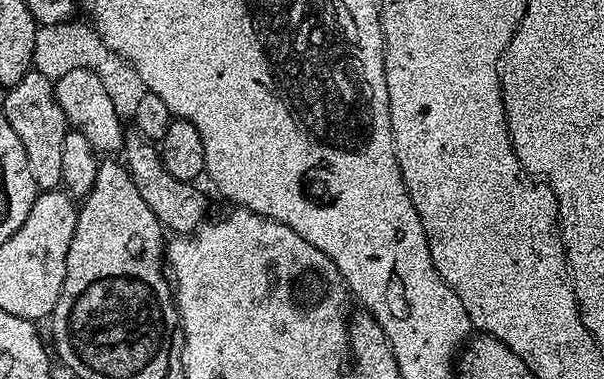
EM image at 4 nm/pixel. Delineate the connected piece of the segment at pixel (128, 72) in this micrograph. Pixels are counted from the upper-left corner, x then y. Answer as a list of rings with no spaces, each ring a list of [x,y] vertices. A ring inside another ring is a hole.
[[[76,22],[38,26],[31,61],[33,70],[53,81],[61,78],[68,71],[89,70],[102,82],[104,91],[111,96],[112,105],[116,108],[118,115],[132,117],[140,98],[146,92],[145,85],[139,79],[137,71],[118,52],[112,51],[89,24],[82,25]]]

